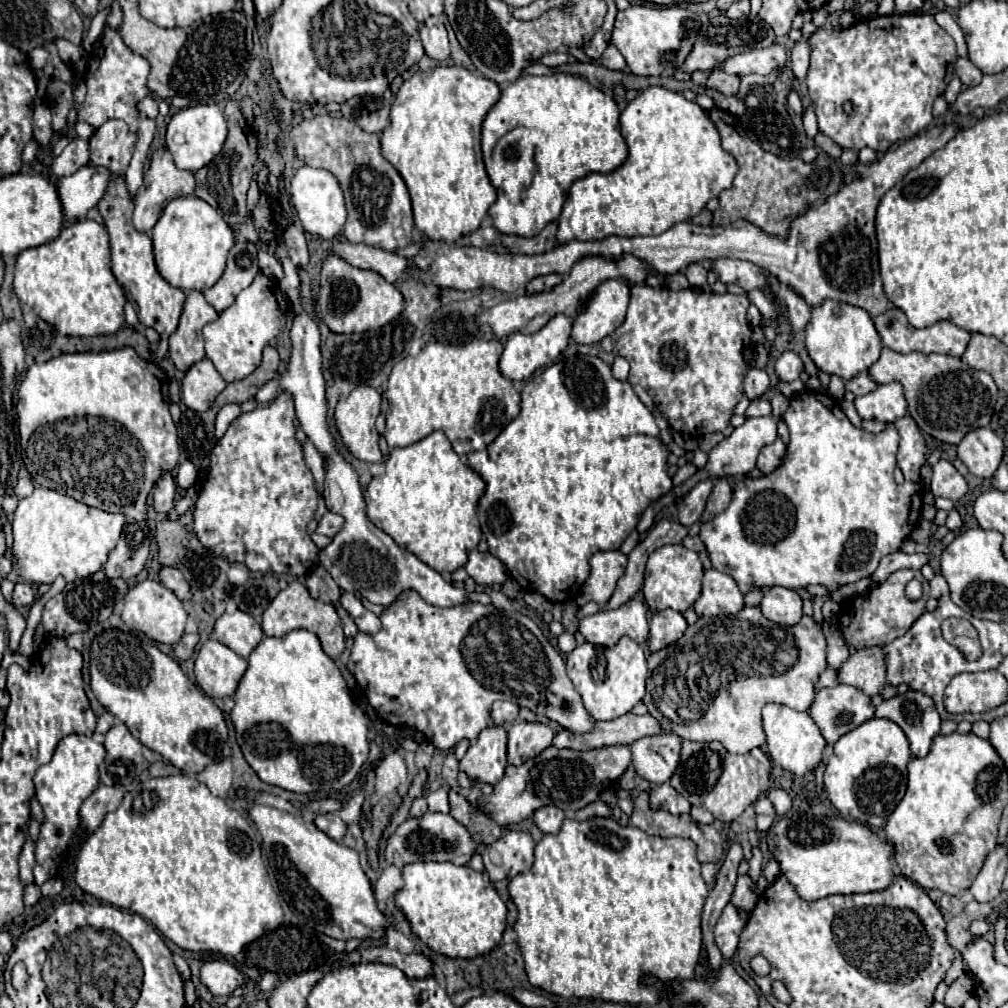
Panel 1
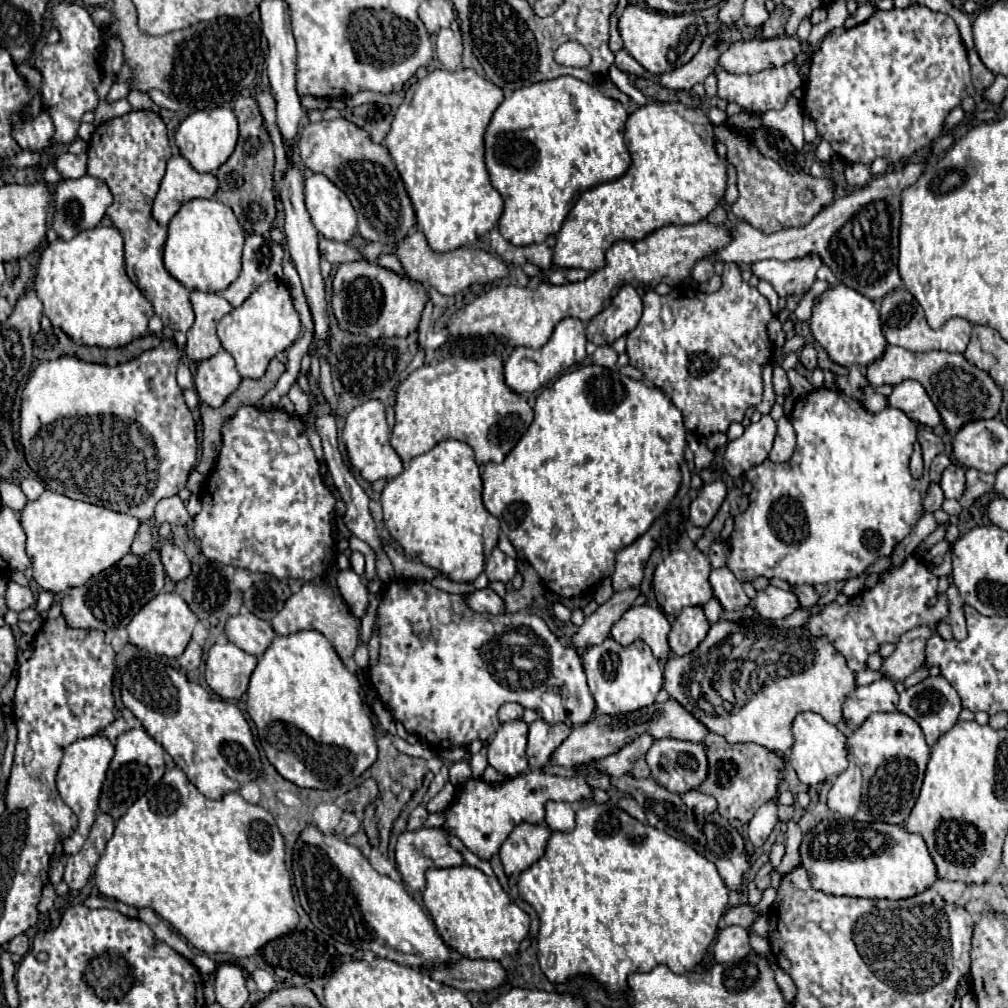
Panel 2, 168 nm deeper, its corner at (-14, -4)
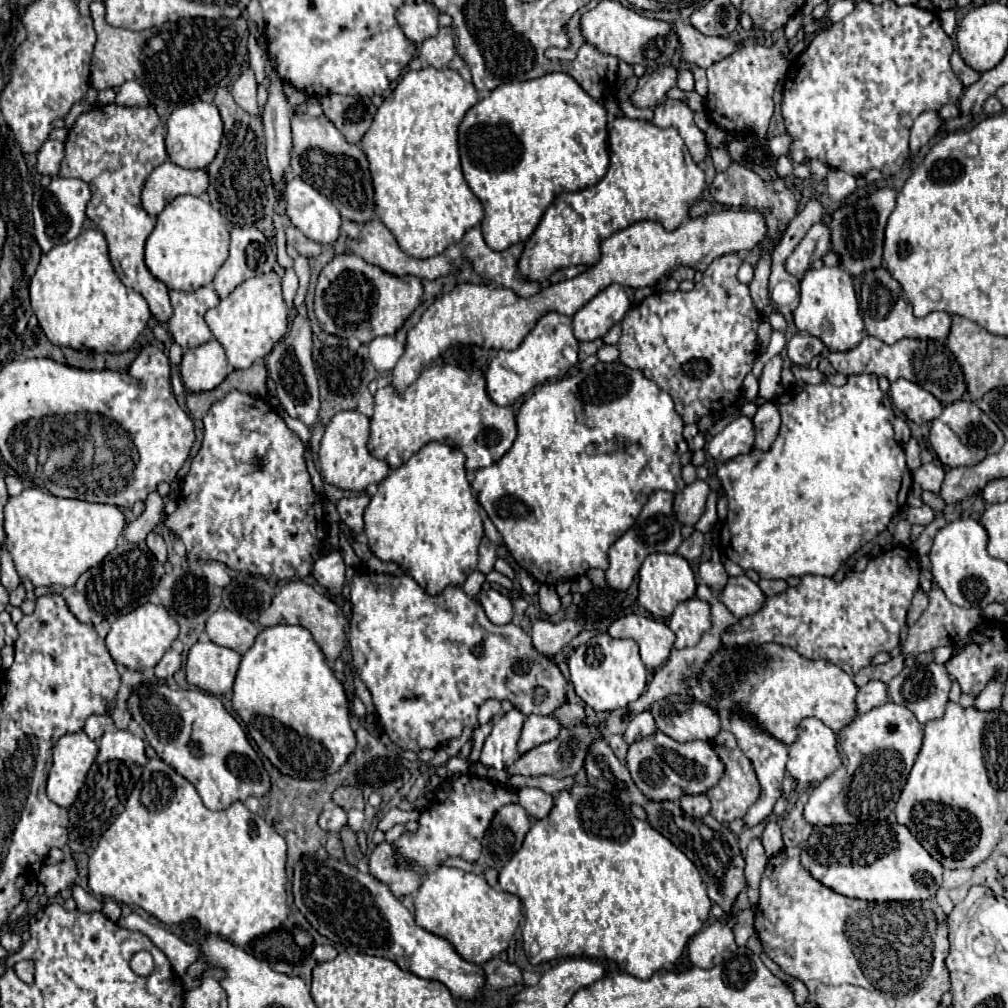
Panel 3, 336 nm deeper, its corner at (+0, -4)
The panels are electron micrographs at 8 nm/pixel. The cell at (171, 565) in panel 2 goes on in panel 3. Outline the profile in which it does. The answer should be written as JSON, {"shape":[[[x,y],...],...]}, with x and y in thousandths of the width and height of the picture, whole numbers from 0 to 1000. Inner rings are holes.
{"shape":[[[149,528],[147,534],[145,534],[145,540],[153,548],[157,558],[163,560],[165,558],[165,538],[163,538],[163,534],[159,530],[155,530],[155,528]]]}

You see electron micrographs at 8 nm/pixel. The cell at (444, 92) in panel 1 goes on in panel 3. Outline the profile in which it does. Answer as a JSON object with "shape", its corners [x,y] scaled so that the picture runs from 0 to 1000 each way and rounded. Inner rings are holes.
{"shape":[[[405,69],[359,137],[371,185],[371,210],[409,256],[438,252],[478,218],[478,202],[462,185],[454,153],[454,123],[472,101],[472,87],[452,69]]]}

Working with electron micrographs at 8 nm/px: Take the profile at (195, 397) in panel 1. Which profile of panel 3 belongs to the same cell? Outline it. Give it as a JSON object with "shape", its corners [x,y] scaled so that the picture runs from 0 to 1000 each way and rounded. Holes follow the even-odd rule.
{"shape":[[[210,335],[200,343],[185,347],[179,361],[179,369],[185,387],[210,387],[226,373],[226,357],[220,341]]]}

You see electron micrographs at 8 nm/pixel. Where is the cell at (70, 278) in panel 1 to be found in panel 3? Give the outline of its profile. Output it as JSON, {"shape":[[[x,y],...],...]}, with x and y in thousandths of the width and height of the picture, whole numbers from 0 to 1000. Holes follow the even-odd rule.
{"shape":[[[83,228],[77,236],[58,242],[50,250],[42,252],[42,258],[30,280],[30,298],[46,335],[56,343],[65,343],[79,349],[125,349],[135,343],[137,333],[147,325],[147,319],[151,315],[147,300],[137,290],[125,286],[113,270],[107,256],[105,236],[99,228]]]}

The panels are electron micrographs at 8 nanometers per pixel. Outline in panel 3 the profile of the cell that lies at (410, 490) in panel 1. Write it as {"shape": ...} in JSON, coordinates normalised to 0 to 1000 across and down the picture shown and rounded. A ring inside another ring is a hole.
{"shape":[[[425,438],[401,462],[387,468],[387,472],[375,480],[375,486],[361,508],[365,544],[379,558],[393,558],[399,567],[411,573],[427,591],[437,589],[442,581],[458,581],[474,560],[474,540],[480,532],[480,524],[474,496],[462,474],[460,458],[462,452],[454,444],[438,438]]]}

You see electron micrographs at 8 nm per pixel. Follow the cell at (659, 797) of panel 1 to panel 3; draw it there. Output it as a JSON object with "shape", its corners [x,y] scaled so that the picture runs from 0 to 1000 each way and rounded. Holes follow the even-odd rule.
{"shape":[[[694,788],[694,790],[679,790],[675,800],[677,800],[677,804],[681,808],[690,810],[690,812],[698,812],[704,806],[704,794],[698,788]]]}

